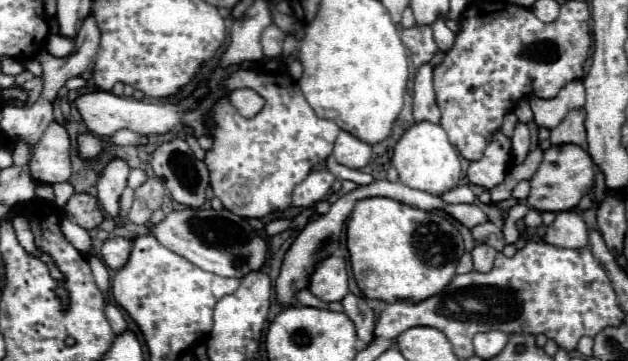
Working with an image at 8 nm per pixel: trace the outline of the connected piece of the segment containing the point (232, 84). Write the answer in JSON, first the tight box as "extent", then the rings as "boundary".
{"extent":[205,69,341,219],"boundary":[[[237,69],[229,73],[221,81],[221,85],[227,91],[239,89],[239,87],[255,89],[259,95],[267,99],[267,109],[253,119],[245,119],[229,103],[227,95],[219,97],[213,103],[209,115],[205,117],[205,125],[213,137],[213,147],[205,155],[205,165],[209,169],[211,189],[215,197],[221,199],[225,209],[231,209],[231,213],[239,213],[239,217],[247,217],[247,219],[249,217],[263,219],[273,213],[287,211],[291,207],[291,193],[295,185],[299,185],[299,181],[305,181],[307,173],[311,173],[315,167],[321,167],[331,155],[333,143],[341,131],[339,125],[329,119],[319,119],[309,107],[309,103],[305,101],[297,81],[289,79],[287,75],[283,77],[283,73],[259,73],[253,69]]]}

